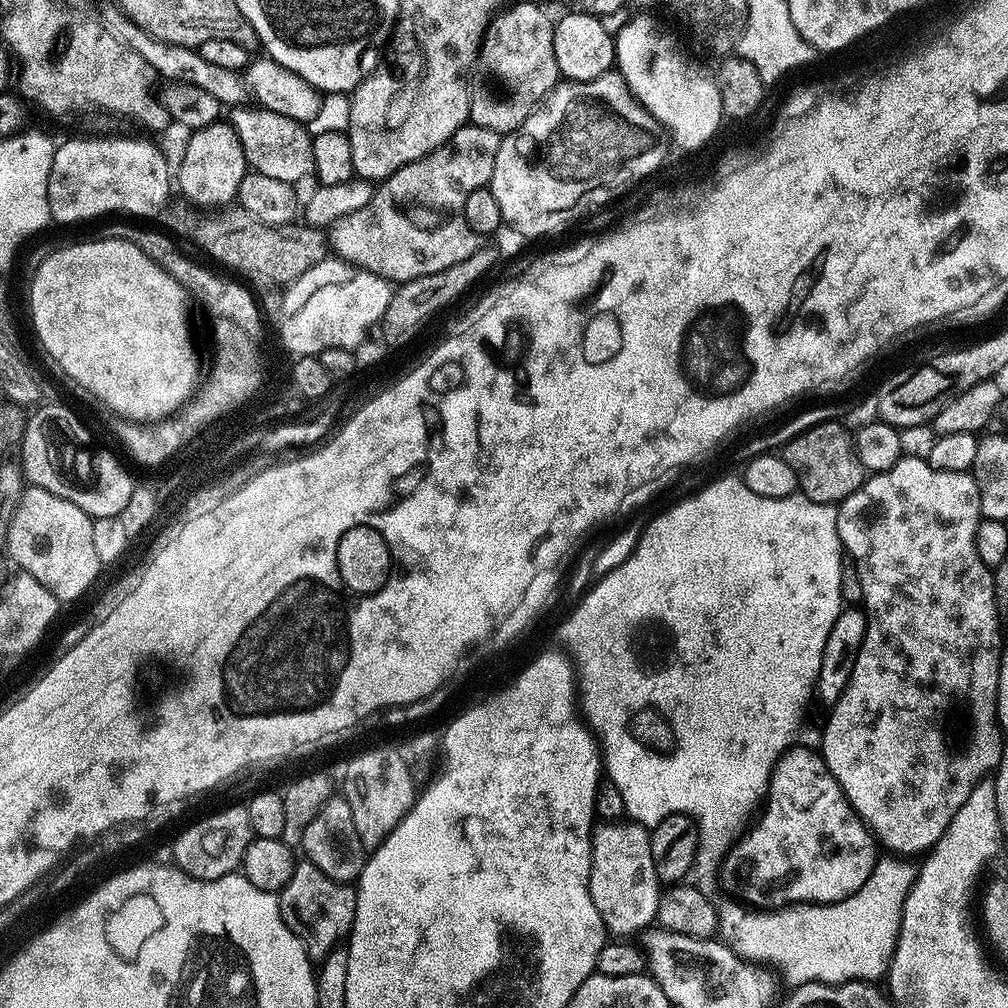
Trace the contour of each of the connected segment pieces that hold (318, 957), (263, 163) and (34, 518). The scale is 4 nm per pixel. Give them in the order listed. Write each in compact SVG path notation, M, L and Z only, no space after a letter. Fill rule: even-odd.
M297 863L290 882L278 894L280 913L290 930L304 943L308 956L314 962L323 961L347 937L356 917L356 890L352 884L339 884L322 874L318 866Z
M236 106L231 109L230 123L238 134L238 142L242 142L242 150L246 154L246 162L253 172L261 172L270 178L278 178L282 182L296 186L299 180L313 175L314 154L312 153L313 135L305 125L294 118L286 118L282 114L274 114L259 106Z
M25 487L9 520L7 555L20 572L29 572L38 578L38 582L42 582L42 586L46 586L57 600L79 601L79 596L95 582L102 569L94 550L92 522L93 517L78 510L74 502L58 498L58 494L50 494L50 490Z

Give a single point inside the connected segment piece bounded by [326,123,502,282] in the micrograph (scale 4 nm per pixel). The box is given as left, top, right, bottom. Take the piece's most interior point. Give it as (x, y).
(409, 228)

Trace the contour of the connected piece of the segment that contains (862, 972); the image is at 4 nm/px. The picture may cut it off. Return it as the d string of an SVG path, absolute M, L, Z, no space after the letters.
M908 858L877 859L874 870L854 894L833 904L789 904L787 908L753 910L735 899L719 901L718 936L725 946L757 966L776 968L775 975L788 983L848 984L852 980L876 982L887 977L888 967L898 942L900 923L908 891L916 881L917 865Z

